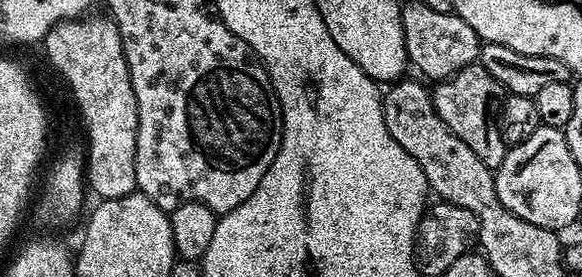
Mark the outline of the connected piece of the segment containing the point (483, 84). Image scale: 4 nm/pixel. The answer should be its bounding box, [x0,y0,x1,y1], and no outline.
[432,64,508,171]

